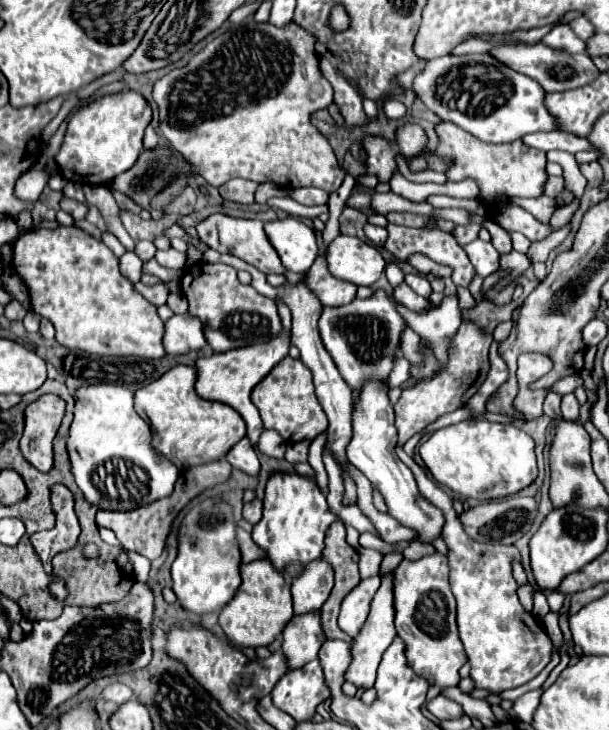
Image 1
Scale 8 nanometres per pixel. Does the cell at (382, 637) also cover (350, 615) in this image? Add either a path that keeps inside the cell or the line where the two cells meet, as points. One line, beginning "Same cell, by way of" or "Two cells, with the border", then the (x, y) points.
Two cells, with the border (351, 642), (356, 641), (362, 627), (365, 625), (371, 600), (381, 585), (381, 576)

